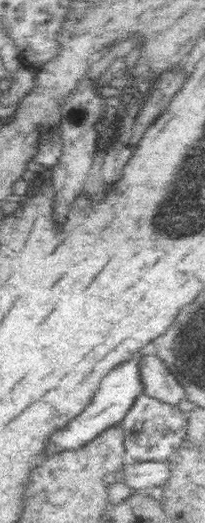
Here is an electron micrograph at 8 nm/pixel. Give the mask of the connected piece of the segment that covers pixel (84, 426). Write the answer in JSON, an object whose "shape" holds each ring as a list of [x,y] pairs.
{"shape":[[[137,355],[131,361],[127,361],[125,365],[121,365],[121,369],[115,369],[113,373],[109,373],[109,377],[105,377],[105,381],[101,381],[101,387],[99,387],[97,395],[93,397],[91,405],[79,415],[79,419],[73,419],[69,423],[69,429],[65,433],[59,433],[53,439],[53,445],[77,447],[77,445],[83,445],[86,441],[92,440],[98,433],[101,433],[101,430],[122,422],[129,414],[135,400],[147,390],[141,379],[141,363],[143,363],[143,355]]]}

